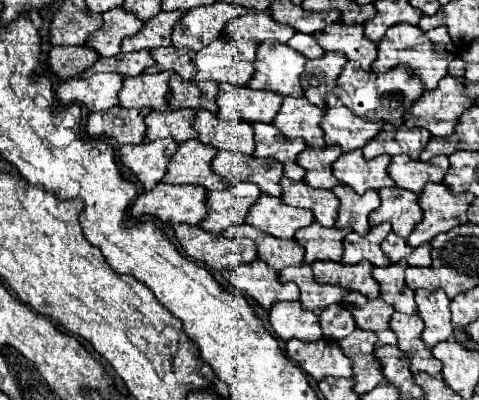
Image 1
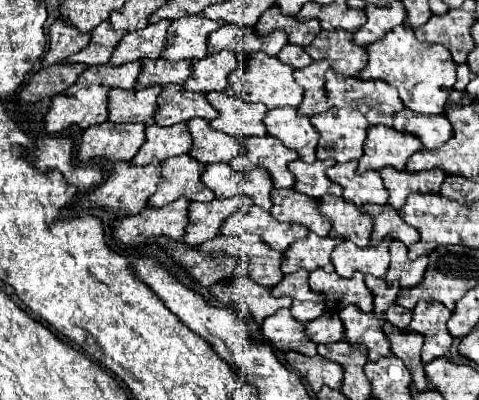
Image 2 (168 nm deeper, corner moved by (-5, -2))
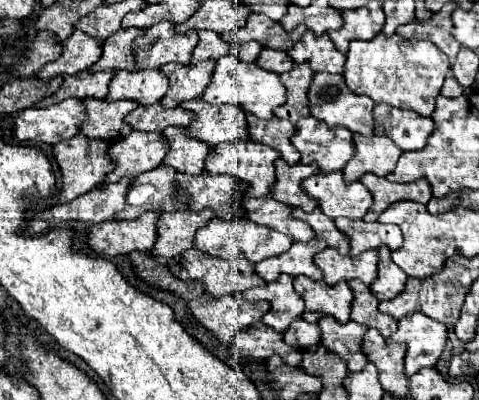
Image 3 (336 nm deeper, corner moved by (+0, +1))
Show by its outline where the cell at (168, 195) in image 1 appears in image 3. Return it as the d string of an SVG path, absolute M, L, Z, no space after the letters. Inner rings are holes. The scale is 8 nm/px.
M143 213L137 221L105 221L91 225L87 245L103 257L127 255L131 251L151 251L155 245L155 225L159 213Z

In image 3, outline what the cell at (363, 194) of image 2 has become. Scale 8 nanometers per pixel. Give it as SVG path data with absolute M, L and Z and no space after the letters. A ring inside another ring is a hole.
M341 171L327 173L327 175L313 175L301 183L301 189L317 201L317 207L331 219L347 217L347 219L361 219L373 197L369 197L365 185L359 181L345 185Z

